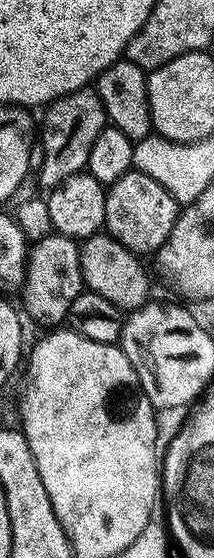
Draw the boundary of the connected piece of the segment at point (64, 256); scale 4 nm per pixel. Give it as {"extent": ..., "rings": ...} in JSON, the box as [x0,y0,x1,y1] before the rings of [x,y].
{"extent":[22,231,85,327],"rings":[[[52,231],[48,236],[42,238],[40,241],[31,242],[29,251],[28,251],[28,261],[24,265],[24,281],[22,284],[22,294],[24,293],[24,309],[23,312],[26,314],[28,312],[28,317],[32,321],[37,321],[40,325],[48,325],[44,327],[56,327],[61,323],[67,322],[68,312],[70,311],[70,303],[74,303],[74,299],[78,299],[78,295],[85,288],[84,276],[82,275],[82,267],[80,266],[80,246],[77,244],[73,238],[64,237],[60,233]]]}

